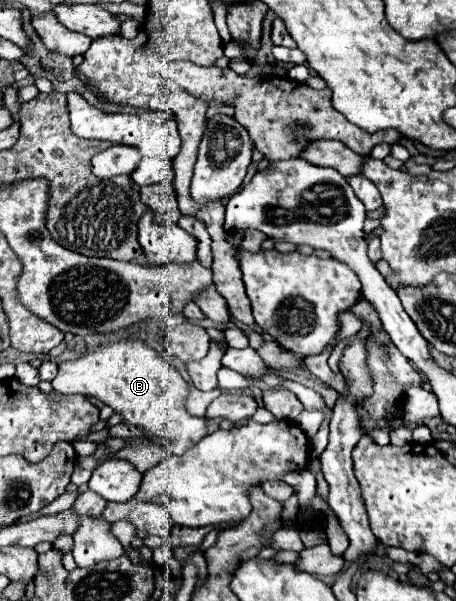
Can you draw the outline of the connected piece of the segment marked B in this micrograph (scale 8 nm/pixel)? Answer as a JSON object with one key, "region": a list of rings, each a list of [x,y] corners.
{"region":[[[140,339],[106,343],[76,359],[62,361],[58,365],[58,375],[52,379],[52,387],[64,395],[82,393],[86,397],[98,397],[120,413],[124,423],[138,425],[152,437],[166,439],[170,443],[168,449],[174,455],[182,455],[208,433],[206,419],[188,415],[184,407],[186,381],[182,375],[172,369],[154,347]]]}

